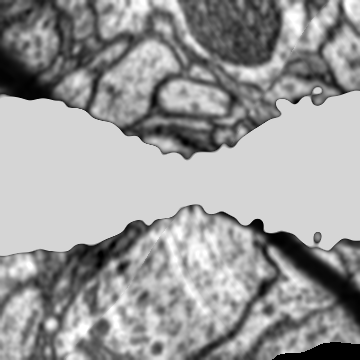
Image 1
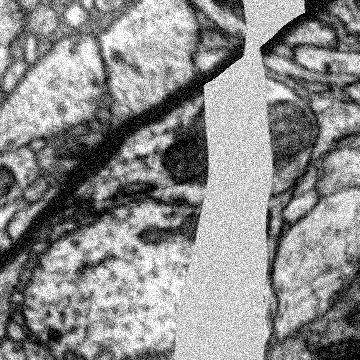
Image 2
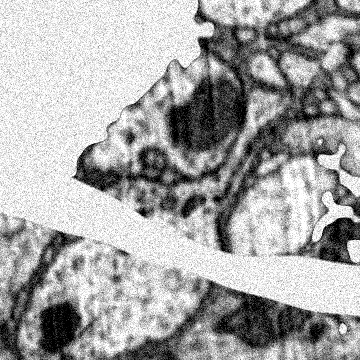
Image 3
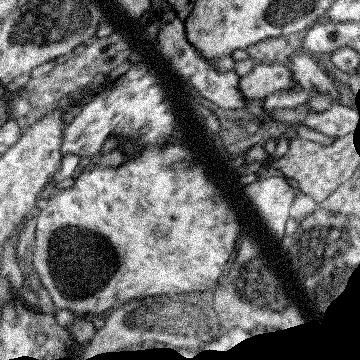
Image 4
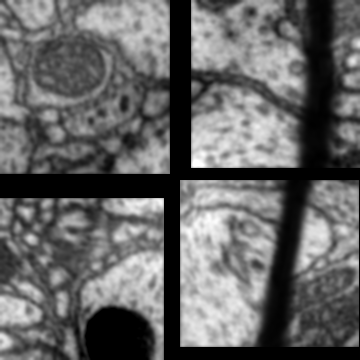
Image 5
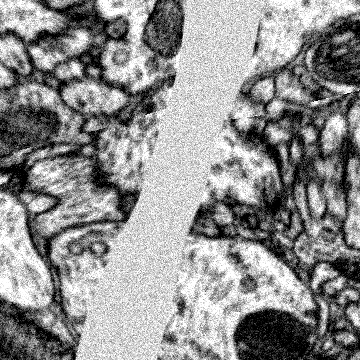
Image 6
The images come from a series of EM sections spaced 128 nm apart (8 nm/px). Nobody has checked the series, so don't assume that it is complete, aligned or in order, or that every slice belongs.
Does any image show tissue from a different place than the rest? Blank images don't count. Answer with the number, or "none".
none

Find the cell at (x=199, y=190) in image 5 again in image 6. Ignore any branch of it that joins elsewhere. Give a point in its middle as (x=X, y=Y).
(x=63, y=176)

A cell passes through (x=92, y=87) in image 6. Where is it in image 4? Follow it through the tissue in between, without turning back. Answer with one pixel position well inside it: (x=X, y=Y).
(x=265, y=80)

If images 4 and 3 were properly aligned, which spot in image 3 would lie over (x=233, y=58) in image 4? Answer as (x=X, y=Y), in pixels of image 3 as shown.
(x=258, y=33)

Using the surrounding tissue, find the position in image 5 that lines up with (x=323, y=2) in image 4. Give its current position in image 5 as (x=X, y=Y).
(x=353, y=23)

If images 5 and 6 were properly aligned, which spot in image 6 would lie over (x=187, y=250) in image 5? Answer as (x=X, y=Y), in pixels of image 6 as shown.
(x=218, y=277)

